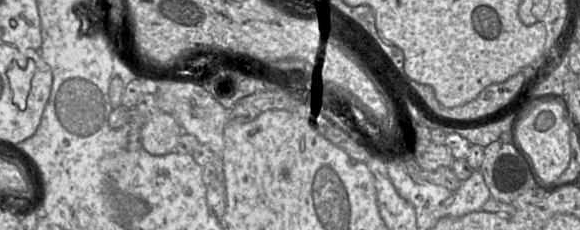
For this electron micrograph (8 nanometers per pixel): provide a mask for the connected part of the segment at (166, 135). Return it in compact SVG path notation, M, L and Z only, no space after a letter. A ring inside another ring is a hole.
M163 112L154 114L143 126L140 134L142 148L152 156L163 156L174 151L183 133L176 120Z

